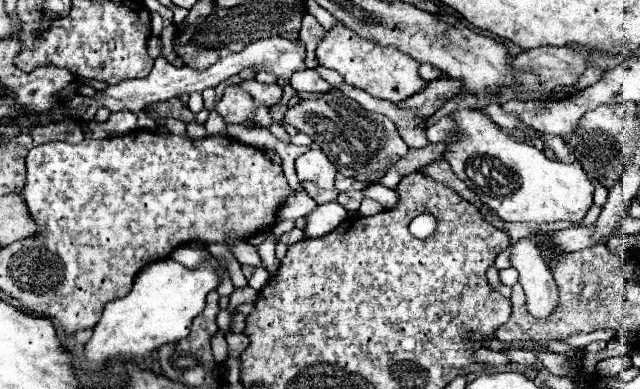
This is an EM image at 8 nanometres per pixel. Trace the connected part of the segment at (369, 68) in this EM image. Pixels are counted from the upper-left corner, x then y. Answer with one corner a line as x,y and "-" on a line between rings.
336,24
324,32
324,38
318,42
318,48
316,48
316,60
322,66
342,74
350,86
362,88
370,92
372,96
384,98
390,102
400,102
412,96
412,92
418,92
420,88
426,86
426,82
418,76
420,64
412,56
396,50
394,46
390,48
376,46
374,42
368,42
352,34
352,30
344,28
342,24

